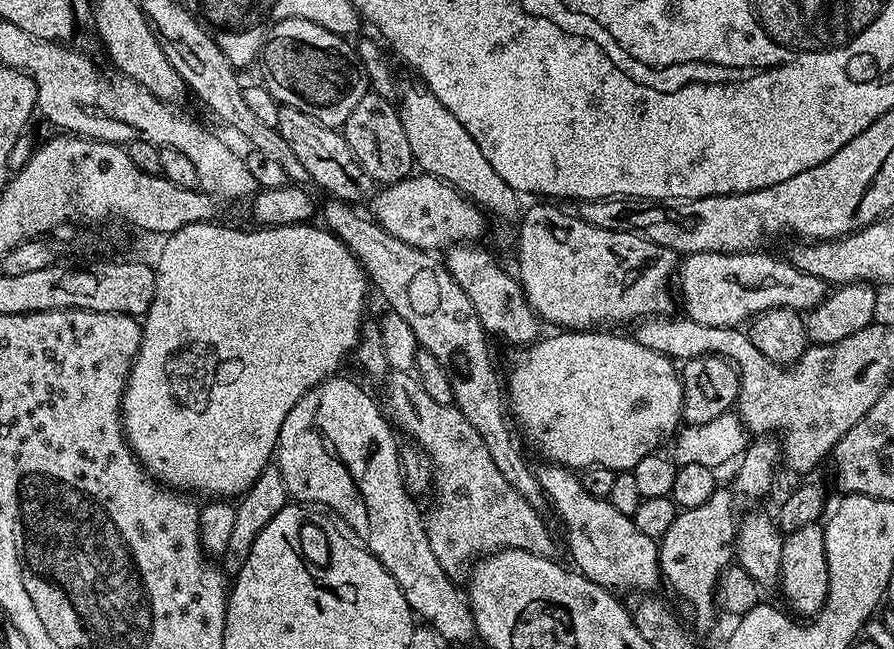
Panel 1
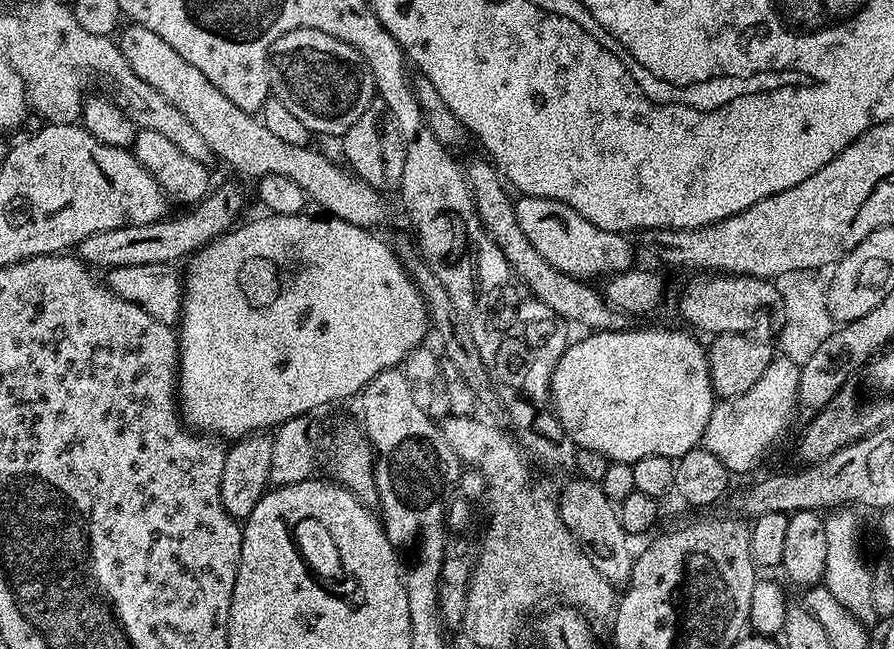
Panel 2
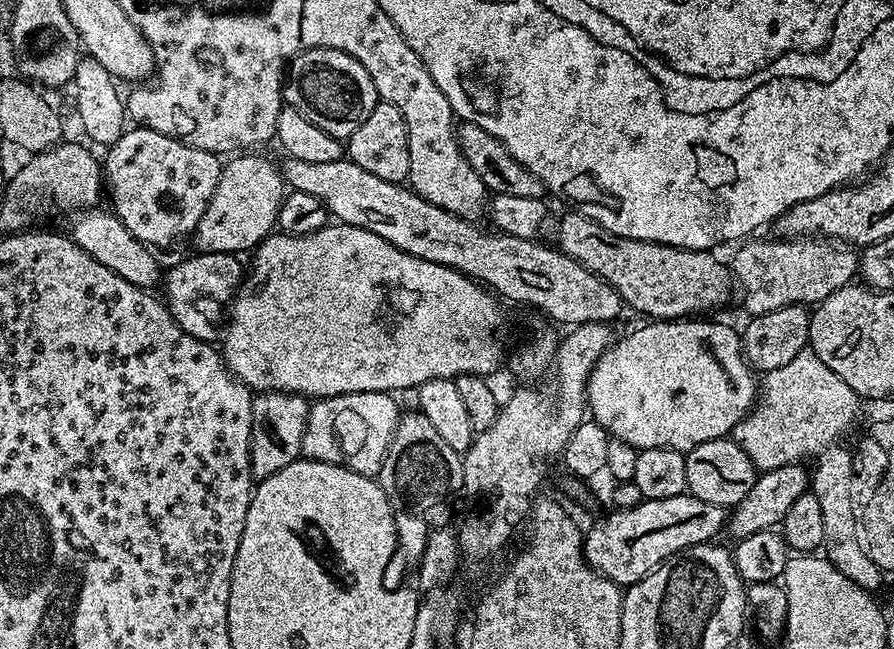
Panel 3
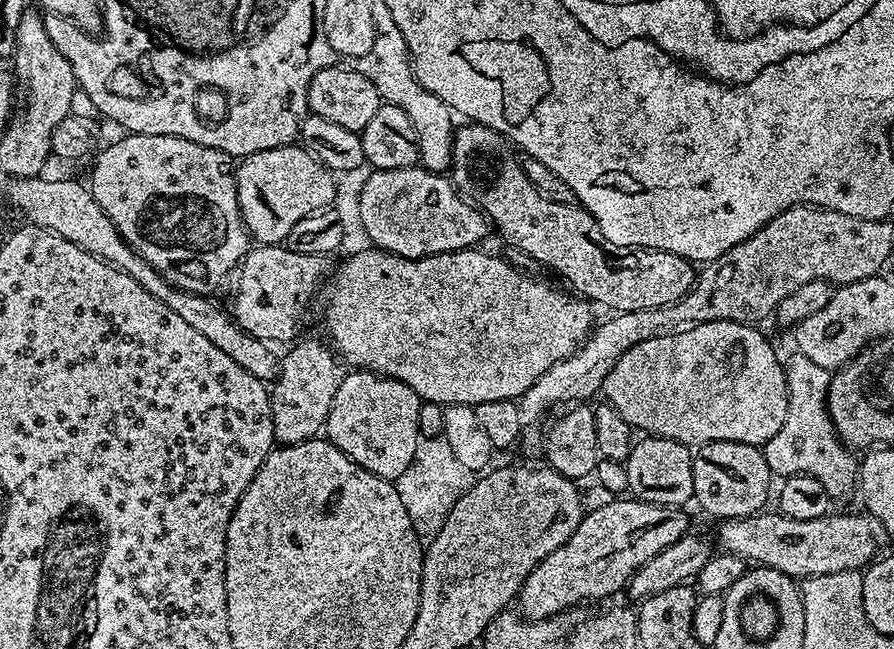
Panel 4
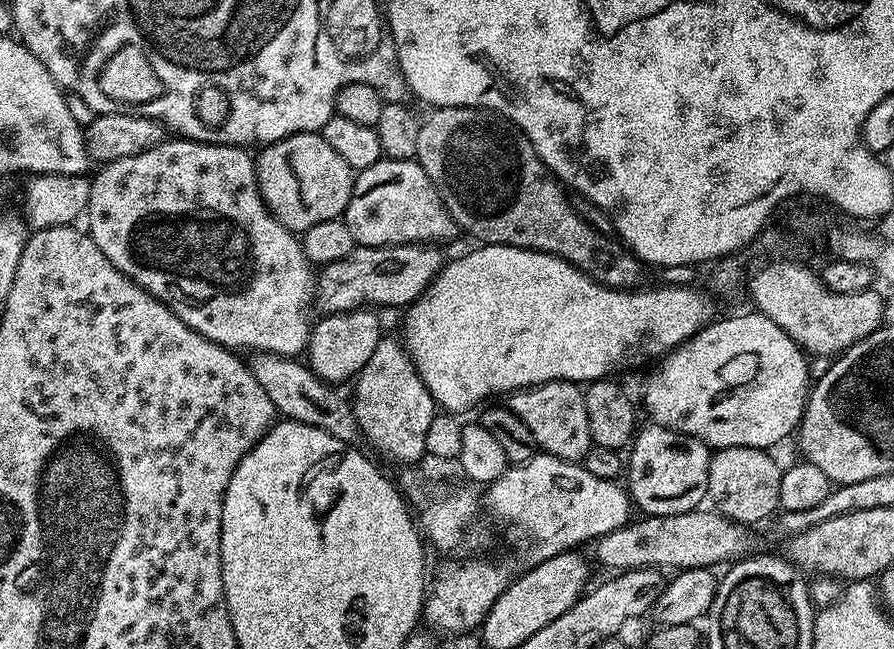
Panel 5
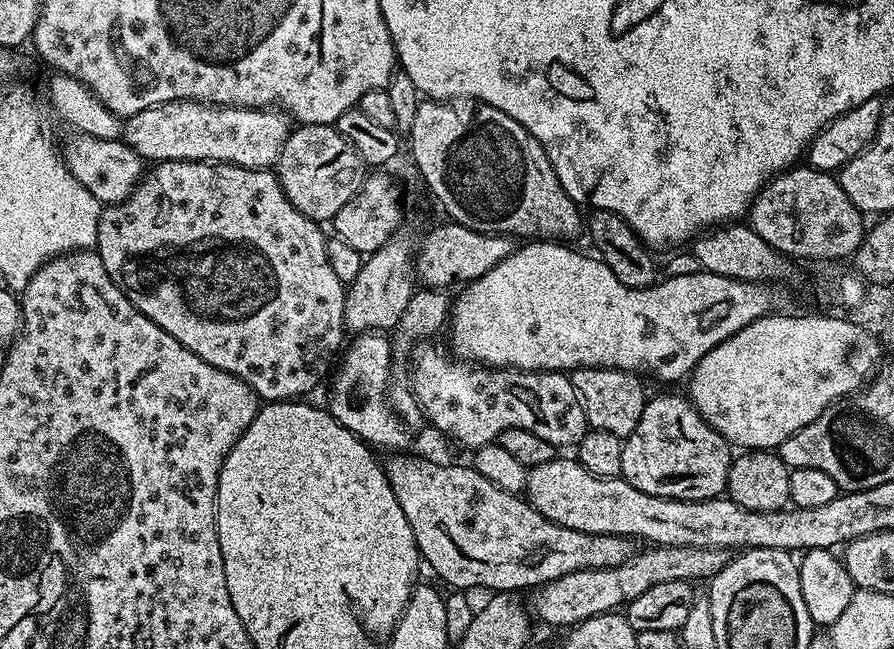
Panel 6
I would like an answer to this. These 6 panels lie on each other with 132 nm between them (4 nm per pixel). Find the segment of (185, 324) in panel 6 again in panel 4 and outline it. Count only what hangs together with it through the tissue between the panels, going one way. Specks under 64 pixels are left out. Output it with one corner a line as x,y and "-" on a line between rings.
135,134
121,135
121,140
116,140
100,157
96,160
96,165
92,168
92,182
90,189
98,202
98,206
109,216
110,222
118,229
121,238
143,258
154,270
166,280
182,291
194,292
200,296
211,297
212,291
229,276
239,265
240,261
248,255
250,247
250,237
248,228
244,225
244,219
240,213
240,203
236,193
236,169
233,157
228,156
222,150
202,146
198,142
190,142
181,136
137,136

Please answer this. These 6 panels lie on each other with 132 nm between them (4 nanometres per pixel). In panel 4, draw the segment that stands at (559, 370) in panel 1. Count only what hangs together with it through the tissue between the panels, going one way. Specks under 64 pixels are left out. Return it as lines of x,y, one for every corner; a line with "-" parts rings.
719,320
718,322
694,324
680,329
679,332
673,332
670,336
650,338
649,340
638,342
630,350
626,350
626,354
622,354
622,358
618,358
618,362
612,367
608,377
604,379
603,395
608,395
605,396
607,403
612,404
614,410
618,410
618,414
622,414
622,418
626,418
629,426
640,434
661,436
667,440
673,440
679,444
689,446
699,446
710,442
718,442
719,440
763,446
768,440
774,438
774,434
778,433
778,430
782,428
782,424
787,419
788,394
787,378
784,376
785,365
782,363
781,357
776,357
776,352
772,349
771,342
759,332
760,330
759,327
751,324

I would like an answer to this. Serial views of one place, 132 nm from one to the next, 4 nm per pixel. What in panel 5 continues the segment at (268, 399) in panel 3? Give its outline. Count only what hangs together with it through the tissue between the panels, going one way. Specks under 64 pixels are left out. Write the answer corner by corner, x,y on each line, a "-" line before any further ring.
356,308
352,312
324,314
315,321
306,349
306,364
314,375
328,384
340,386
343,380
351,381
364,369
366,362
370,362
370,354
374,354
374,346
378,346
382,338
380,320
372,312
375,311

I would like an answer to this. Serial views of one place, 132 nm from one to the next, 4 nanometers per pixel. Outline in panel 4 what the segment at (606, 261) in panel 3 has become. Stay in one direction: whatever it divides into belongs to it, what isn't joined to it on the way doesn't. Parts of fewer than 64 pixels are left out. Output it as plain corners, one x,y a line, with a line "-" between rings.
471,122
461,125
461,128
459,125
455,129
452,137
450,179
488,217
491,227
500,231
500,236
509,244
509,249
534,258
541,269
544,267
557,272
573,293
587,298
593,305
601,304
604,308
612,308
608,310
613,313
637,312
650,306
666,306
670,302
678,302
678,298
690,291
698,275
693,261
657,248
614,246
614,242
607,240
598,231
598,222
586,209
576,204
562,206
562,202
550,202
550,198
546,198
536,189
534,182
526,178
523,163
518,159
507,136
490,126

